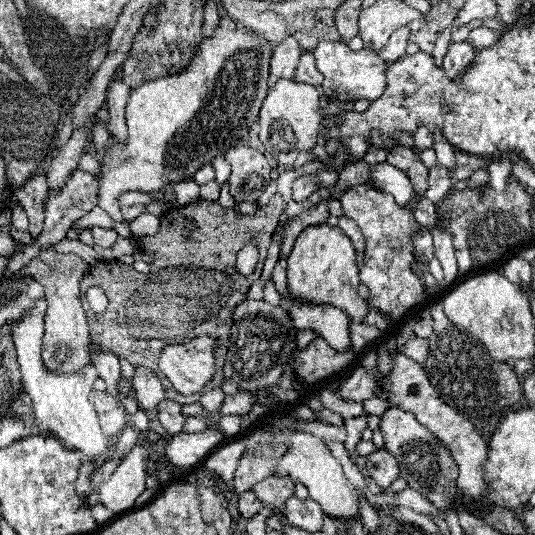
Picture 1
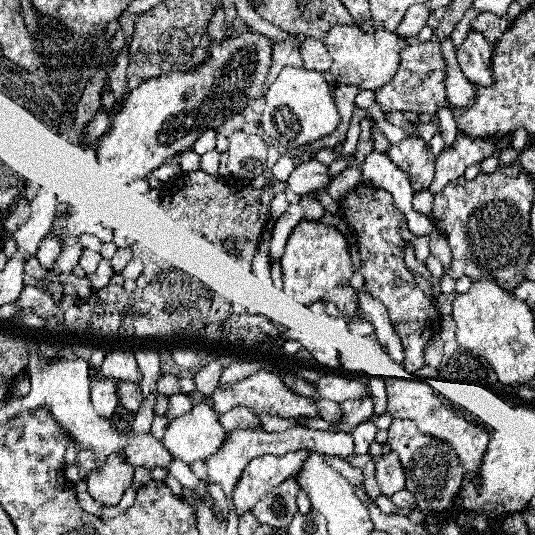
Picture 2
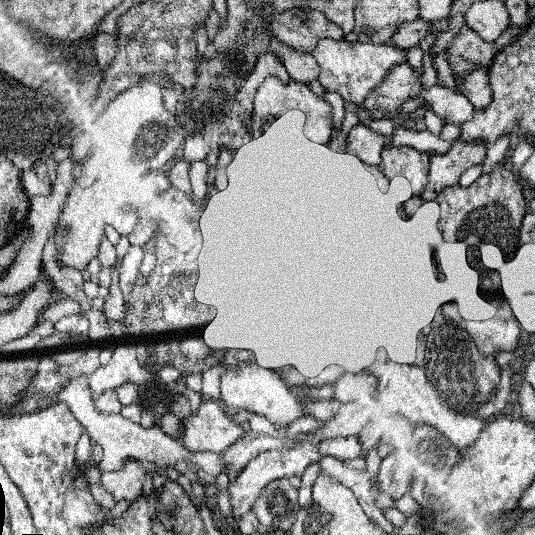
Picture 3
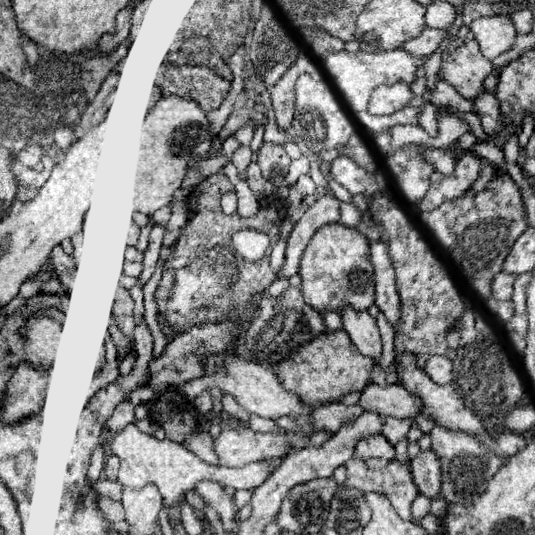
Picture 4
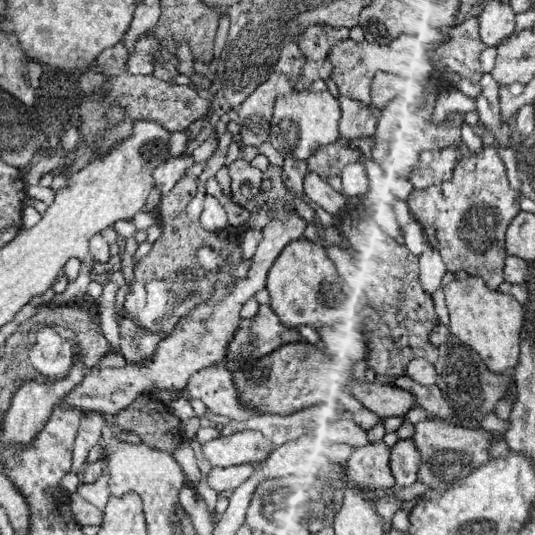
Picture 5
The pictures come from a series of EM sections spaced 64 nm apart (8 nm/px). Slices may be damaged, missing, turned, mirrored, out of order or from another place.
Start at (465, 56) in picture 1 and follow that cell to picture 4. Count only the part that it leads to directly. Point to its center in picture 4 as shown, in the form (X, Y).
(489, 109)

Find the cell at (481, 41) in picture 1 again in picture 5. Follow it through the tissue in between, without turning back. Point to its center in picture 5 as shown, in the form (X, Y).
(463, 53)

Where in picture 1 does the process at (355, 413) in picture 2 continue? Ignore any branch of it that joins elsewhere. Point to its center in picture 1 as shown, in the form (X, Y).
(363, 384)

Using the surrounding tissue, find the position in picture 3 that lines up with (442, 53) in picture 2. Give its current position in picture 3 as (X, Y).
(431, 68)

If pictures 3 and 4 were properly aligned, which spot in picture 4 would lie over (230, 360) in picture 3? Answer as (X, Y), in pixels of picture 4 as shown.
(248, 376)

